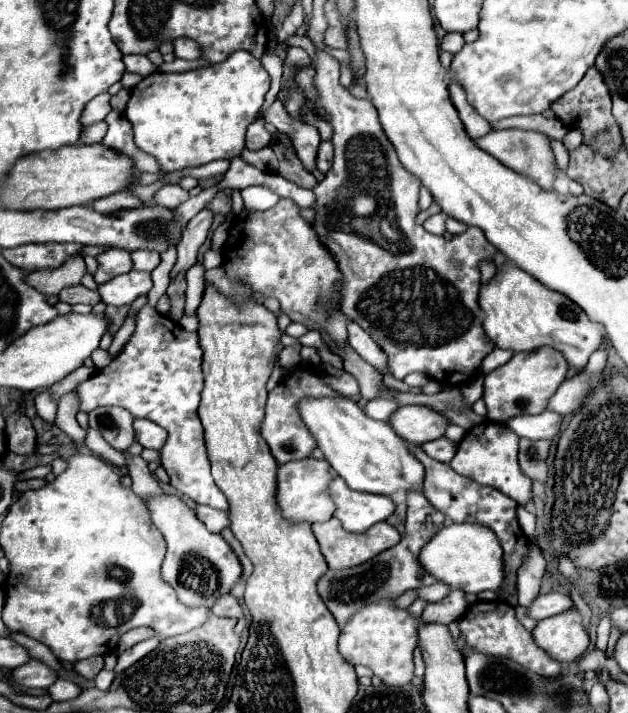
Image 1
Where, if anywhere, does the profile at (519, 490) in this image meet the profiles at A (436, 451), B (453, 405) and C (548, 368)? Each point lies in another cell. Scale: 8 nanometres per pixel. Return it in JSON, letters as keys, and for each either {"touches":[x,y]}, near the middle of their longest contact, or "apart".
{"A":{"touches":[454,454]},"B":{"touches":[476,424]},"C":{"touches":[493,421]}}

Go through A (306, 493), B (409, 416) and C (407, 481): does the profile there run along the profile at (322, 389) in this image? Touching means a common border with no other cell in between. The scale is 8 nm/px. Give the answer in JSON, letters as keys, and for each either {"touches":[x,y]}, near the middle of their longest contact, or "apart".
{"A":{"touches":[294,460]},"B":"apart","C":{"touches":[302,418]}}

